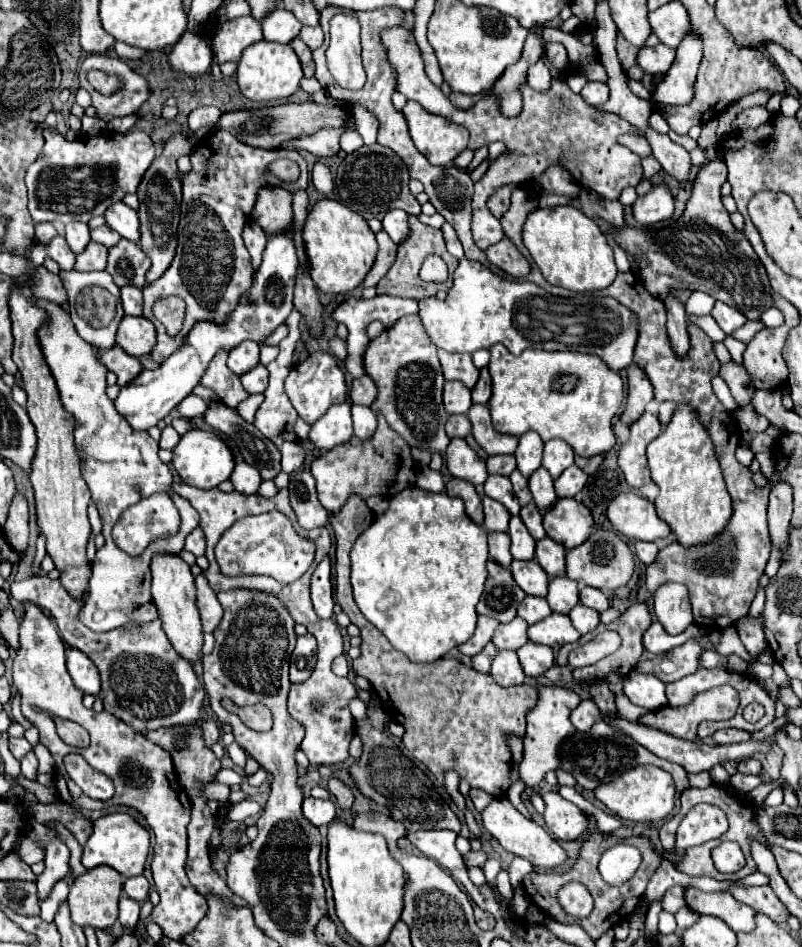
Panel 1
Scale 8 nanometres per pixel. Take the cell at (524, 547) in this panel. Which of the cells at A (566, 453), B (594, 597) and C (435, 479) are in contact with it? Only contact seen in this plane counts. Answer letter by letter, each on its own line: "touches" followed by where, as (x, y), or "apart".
A: apart
B: apart
C: apart

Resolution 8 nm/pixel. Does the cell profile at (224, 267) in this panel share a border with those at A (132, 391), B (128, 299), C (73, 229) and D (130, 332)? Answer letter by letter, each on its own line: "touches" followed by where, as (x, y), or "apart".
A: touches (209, 320)
B: touches (142, 303)
C: apart
D: touches (155, 331)

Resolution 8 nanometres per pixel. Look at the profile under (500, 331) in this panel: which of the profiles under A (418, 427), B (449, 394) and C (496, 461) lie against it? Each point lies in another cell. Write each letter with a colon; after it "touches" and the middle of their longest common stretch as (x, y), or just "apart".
A: touches (425, 332)
B: apart
C: apart

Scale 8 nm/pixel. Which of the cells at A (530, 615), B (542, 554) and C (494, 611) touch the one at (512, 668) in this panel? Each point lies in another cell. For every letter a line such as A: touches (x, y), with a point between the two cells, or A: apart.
A: apart
B: apart
C: apart

